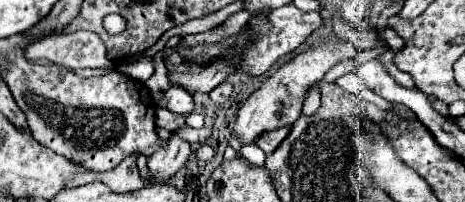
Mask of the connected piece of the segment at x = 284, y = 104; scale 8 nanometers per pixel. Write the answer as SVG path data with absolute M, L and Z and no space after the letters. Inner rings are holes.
M333 34L329 36L329 42L319 44L315 50L305 52L295 56L291 62L283 64L271 78L267 78L263 82L263 86L259 90L255 90L245 104L239 108L239 116L233 128L233 136L239 138L241 146L245 144L255 144L255 140L265 134L267 130L277 130L281 126L291 126L299 116L301 116L301 106L303 106L303 98L307 88L313 86L313 82L321 80L323 74L337 62L353 58L357 52L351 44L337 40Z

